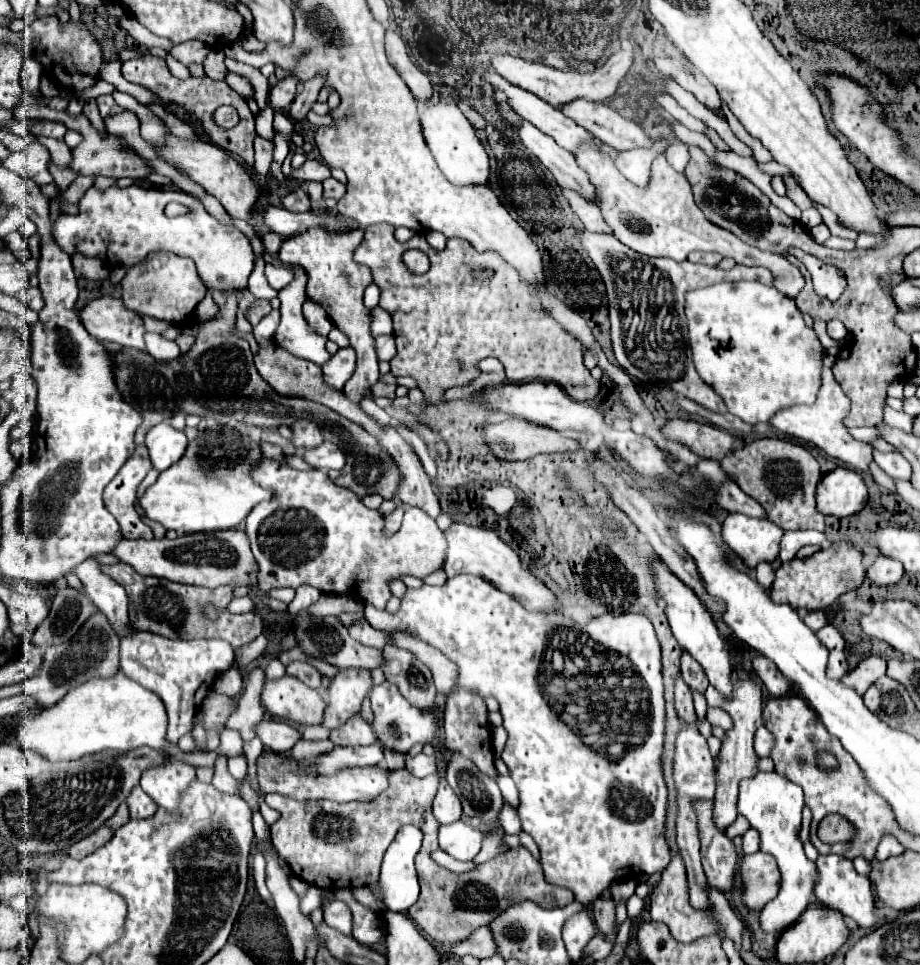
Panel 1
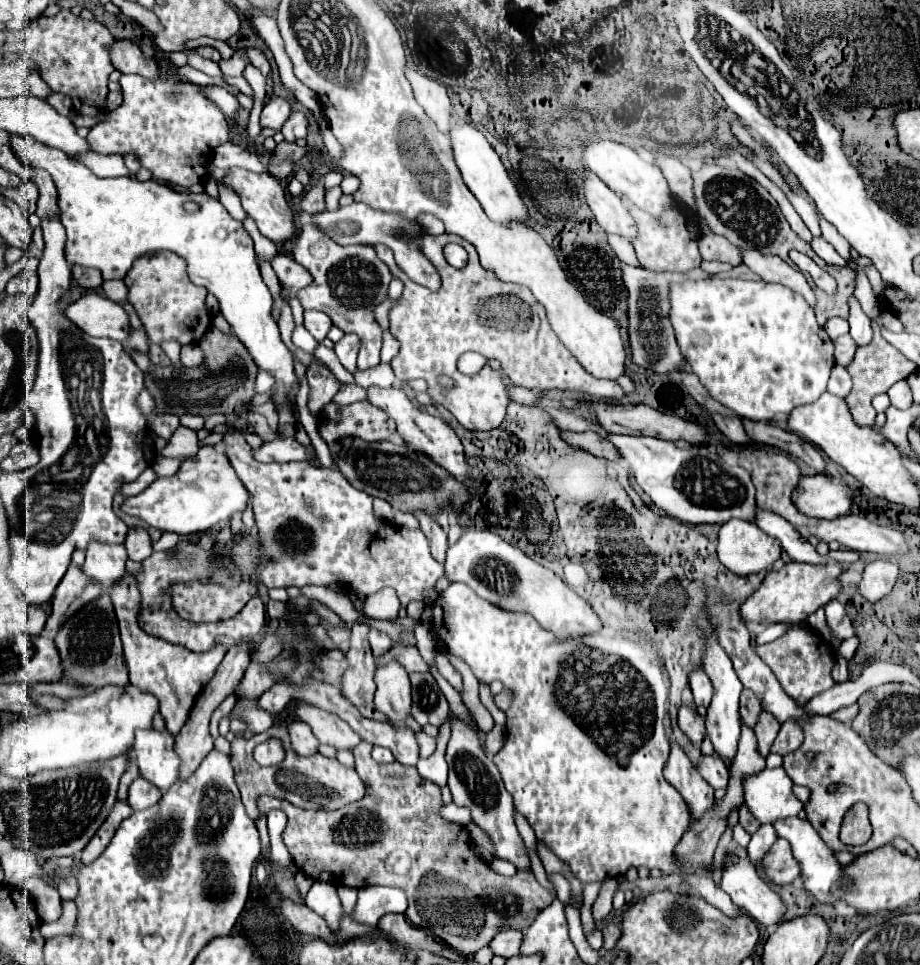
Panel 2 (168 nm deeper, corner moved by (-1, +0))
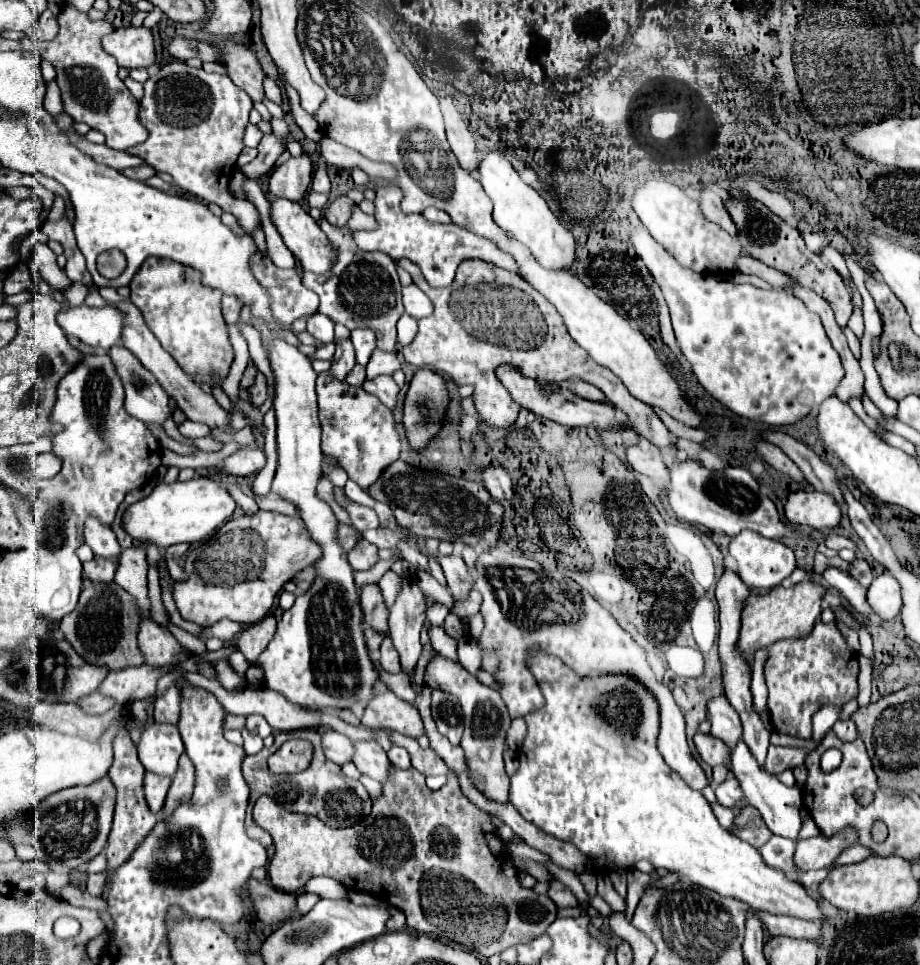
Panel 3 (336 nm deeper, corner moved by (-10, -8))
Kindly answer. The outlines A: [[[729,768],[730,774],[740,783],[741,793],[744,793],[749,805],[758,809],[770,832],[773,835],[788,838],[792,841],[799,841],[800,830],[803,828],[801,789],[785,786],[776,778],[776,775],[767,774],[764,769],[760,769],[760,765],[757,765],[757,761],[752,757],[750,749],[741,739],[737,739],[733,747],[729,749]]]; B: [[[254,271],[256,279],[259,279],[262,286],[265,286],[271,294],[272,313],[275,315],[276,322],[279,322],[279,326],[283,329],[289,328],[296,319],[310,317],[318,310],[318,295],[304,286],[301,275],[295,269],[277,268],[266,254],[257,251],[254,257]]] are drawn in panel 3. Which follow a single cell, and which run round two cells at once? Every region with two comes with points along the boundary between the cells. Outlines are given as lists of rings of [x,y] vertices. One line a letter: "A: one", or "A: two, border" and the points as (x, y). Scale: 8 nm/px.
A: one
B: one

